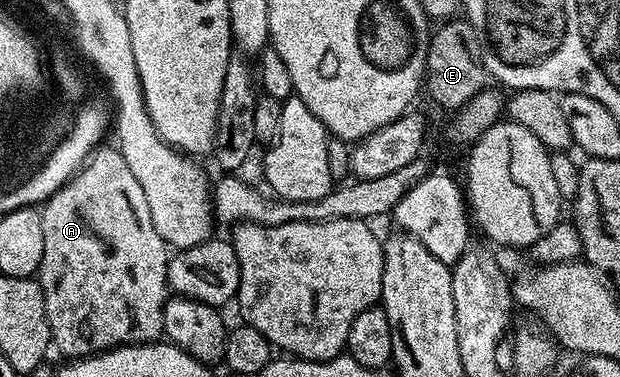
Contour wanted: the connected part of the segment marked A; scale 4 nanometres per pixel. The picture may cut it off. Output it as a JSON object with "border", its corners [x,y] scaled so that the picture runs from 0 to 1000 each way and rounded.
{"border":[[[166,382],[148,401],[134,443],[68,538],[66,565],[73,668],[66,676],[60,745],[73,796],[87,926],[95,926],[103,952],[126,955],[185,918],[252,905],[263,883],[263,820],[273,788],[273,655],[253,605],[247,605],[234,509],[227,509],[227,488],[208,456],[208,435],[202,435],[190,395]]]}

